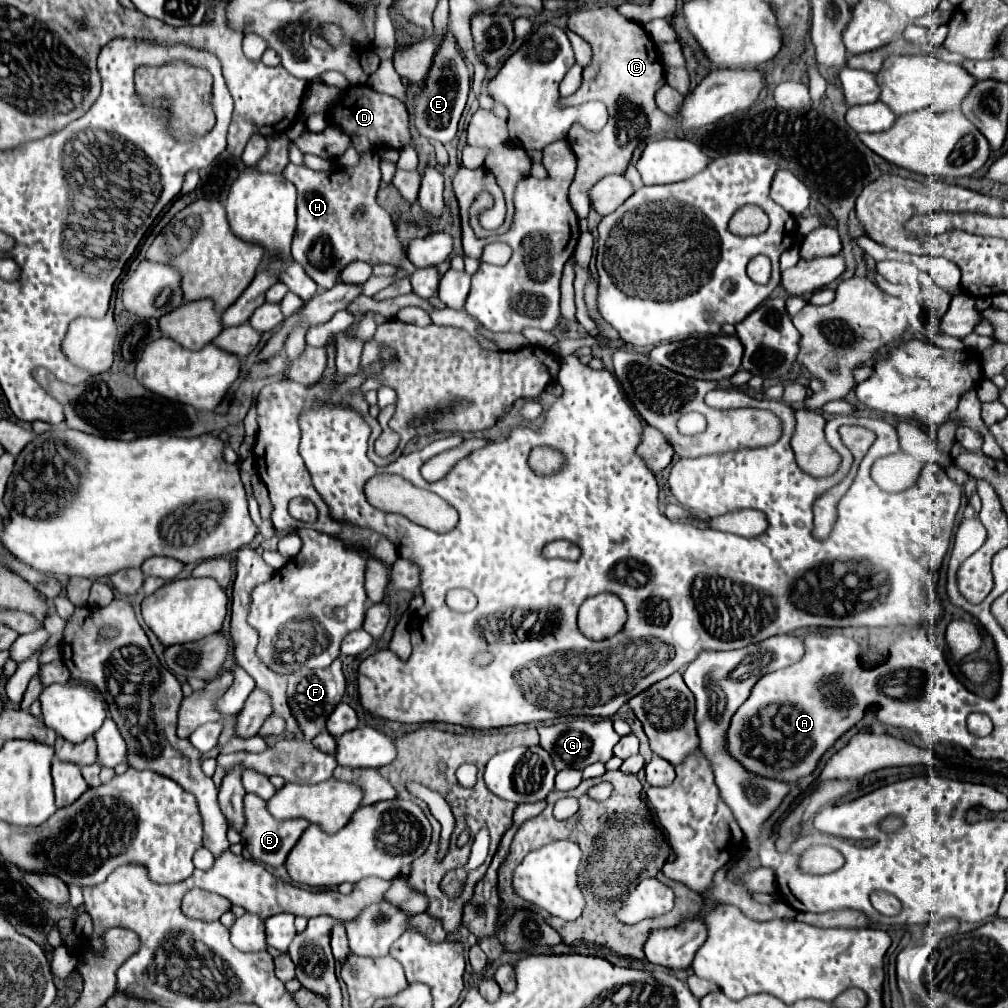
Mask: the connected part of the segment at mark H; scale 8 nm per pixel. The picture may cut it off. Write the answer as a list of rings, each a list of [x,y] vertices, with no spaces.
[[[381,148],[365,150],[357,166],[345,168],[345,172],[339,170],[339,182],[331,182],[331,176],[335,174],[331,170],[315,172],[295,164],[289,164],[283,170],[283,176],[297,186],[297,230],[291,242],[291,254],[319,284],[319,288],[329,290],[339,284],[341,272],[355,260],[363,260],[371,266],[391,264],[395,268],[403,268],[407,272],[405,278],[411,278],[417,270],[395,236],[393,218],[377,204],[381,182],[379,160]]]

